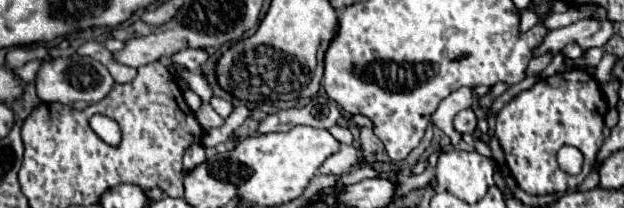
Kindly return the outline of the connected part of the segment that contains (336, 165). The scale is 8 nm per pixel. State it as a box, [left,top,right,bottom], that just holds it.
[319,145,359,175]

